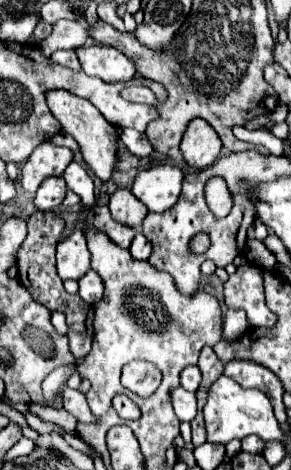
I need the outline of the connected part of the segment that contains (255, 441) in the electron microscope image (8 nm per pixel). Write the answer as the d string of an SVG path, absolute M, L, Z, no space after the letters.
M249 435L241 440L241 449L251 454L262 454L264 450L264 441L256 435Z

